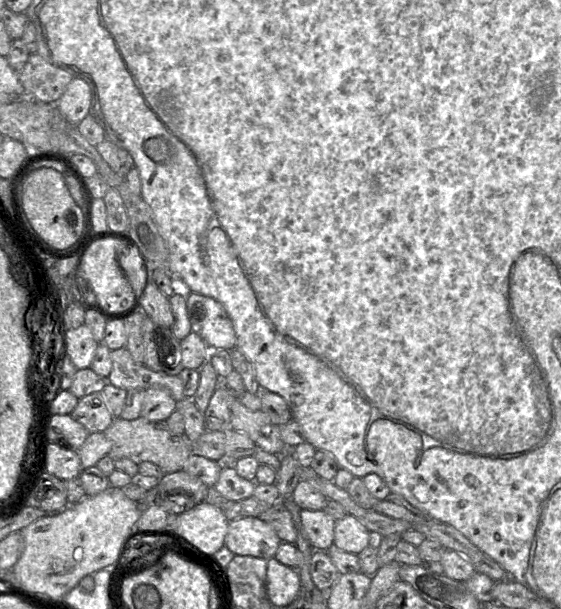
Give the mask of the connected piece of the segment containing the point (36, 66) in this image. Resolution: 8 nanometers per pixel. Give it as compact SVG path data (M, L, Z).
M39 53L30 54L18 72L26 96L46 103L56 103L74 75L53 64Z

